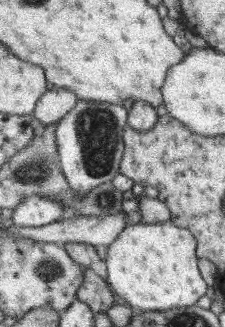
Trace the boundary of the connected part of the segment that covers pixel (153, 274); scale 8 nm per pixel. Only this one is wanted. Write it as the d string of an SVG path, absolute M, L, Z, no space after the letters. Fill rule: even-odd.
M172 219L154 223L138 223L129 225L108 246L105 265L107 266L107 281L113 293L137 311L166 311L174 307L190 307L195 305L200 297L208 293L208 283L202 279L198 269L198 241L189 229L175 224Z

